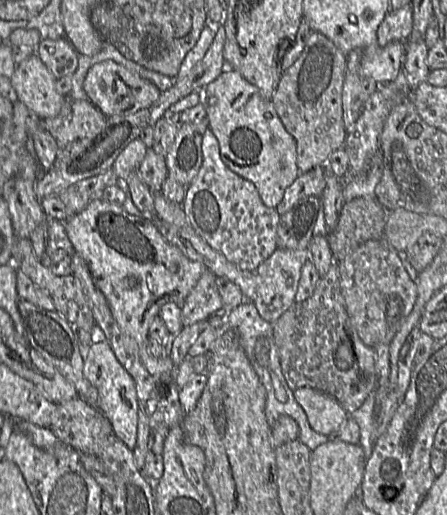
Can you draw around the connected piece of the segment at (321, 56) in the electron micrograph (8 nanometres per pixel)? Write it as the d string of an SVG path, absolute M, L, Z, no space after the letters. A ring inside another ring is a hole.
M311 30L299 58L281 73L272 102L285 129L296 141L297 166L301 173L326 165L330 155L344 145L347 131L342 90L346 68L346 54L325 35Z

